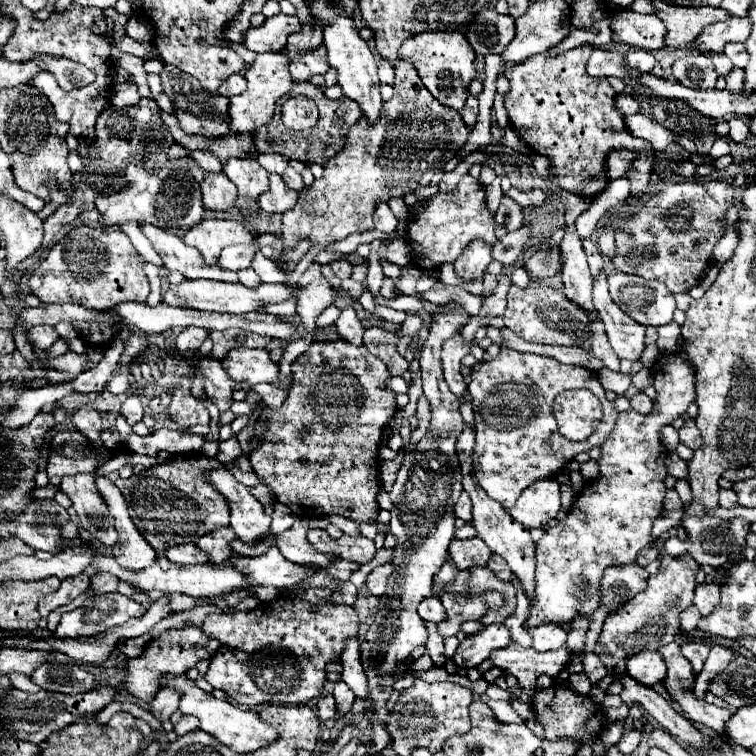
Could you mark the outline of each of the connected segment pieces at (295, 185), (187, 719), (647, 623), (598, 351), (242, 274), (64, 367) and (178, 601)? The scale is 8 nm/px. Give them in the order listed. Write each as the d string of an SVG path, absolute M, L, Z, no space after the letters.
M286 171L284 175L282 175L282 179L284 179L284 183L290 187L290 189L294 189L294 191L302 191L304 189L304 181L302 181L302 177L296 173L296 171Z
M184 715L184 717L174 725L174 733L176 733L178 737L184 735L184 733L188 733L188 731L194 731L194 729L198 729L198 719L192 717L192 715Z
M690 555L664 557L656 575L648 579L644 593L638 593L622 609L608 615L602 627L602 635L596 641L594 653L600 655L602 663L612 669L620 659L630 657L638 651L658 651L660 647L674 641L674 635L680 629L680 613L692 605L696 589L696 573L700 565Z
M594 315L592 319L592 325L590 325L590 333L592 335L592 353L596 359L600 359L604 363L604 367L612 369L612 371L620 371L620 359L618 355L612 351L608 339L606 339L606 333L604 333L604 325L600 323L600 319Z
M252 267L238 271L238 280L242 285L246 285L248 289L254 289L254 287L258 287L258 285L262 283L258 274Z
M68 351L66 355L60 355L60 357L52 357L48 359L48 365L54 367L54 369L60 369L60 371L68 371L72 373L74 377L78 377L86 365L88 365L88 355L86 353L74 353L74 351Z
M174 593L174 595L170 595L172 597L172 609L174 611L184 611L184 609L190 609L194 603L196 603L196 599L192 599L192 597L186 597L186 595L178 595L178 593Z

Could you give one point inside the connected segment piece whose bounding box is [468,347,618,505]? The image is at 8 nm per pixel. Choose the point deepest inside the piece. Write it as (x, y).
(518, 443)

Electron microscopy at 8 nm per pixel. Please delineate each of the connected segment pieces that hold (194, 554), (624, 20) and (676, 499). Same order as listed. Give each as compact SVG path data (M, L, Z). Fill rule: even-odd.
M194 543L168 547L168 549L164 551L164 555L166 555L170 561L182 563L182 565L188 565L188 563L208 563L204 551L198 551L198 549L194 547Z
M618 9L610 15L610 29L614 43L626 43L642 49L664 47L664 23L656 15L642 15L628 9Z
M670 489L666 491L663 506L668 512L676 511L682 508L683 503L676 490Z

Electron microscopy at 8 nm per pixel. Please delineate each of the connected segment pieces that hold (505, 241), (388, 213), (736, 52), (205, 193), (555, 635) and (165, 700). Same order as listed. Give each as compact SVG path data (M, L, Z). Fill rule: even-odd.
M522 227L518 231L512 231L508 235L504 235L494 247L492 247L492 257L498 259L504 267L510 267L518 261L520 253L524 251L526 243L528 243L528 227Z
M380 203L374 213L374 229L378 229L380 233L386 233L386 235L392 235L392 233L396 233L396 223L398 223L398 219L394 217L392 209L388 205Z
M730 43L730 45L726 45L724 53L730 57L730 61L732 61L736 67L742 67L742 69L746 67L746 63L748 63L748 53L746 53L746 49L744 49L742 43Z
M206 173L206 179L202 183L202 197L204 209L216 217L222 217L228 213L228 209L234 207L238 191L224 173Z
M538 625L534 629L526 629L532 637L532 647L536 651L552 651L552 649L558 649L566 643L566 631L558 625Z
M162 687L162 689L152 697L152 701L148 703L150 713L152 713L160 723L164 723L164 721L170 719L170 715L172 715L174 711L178 711L178 699L180 699L178 691L174 691L174 689L170 689L170 687Z

